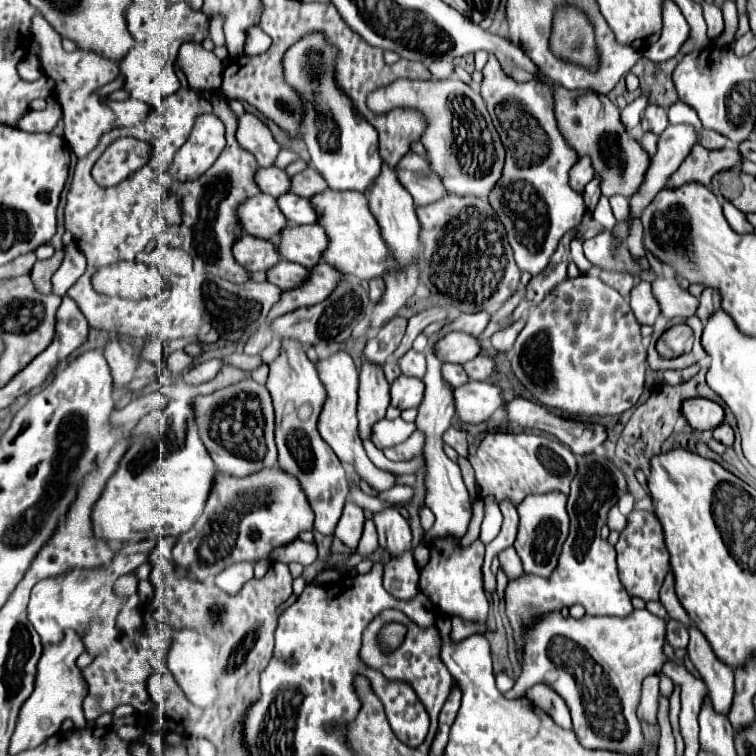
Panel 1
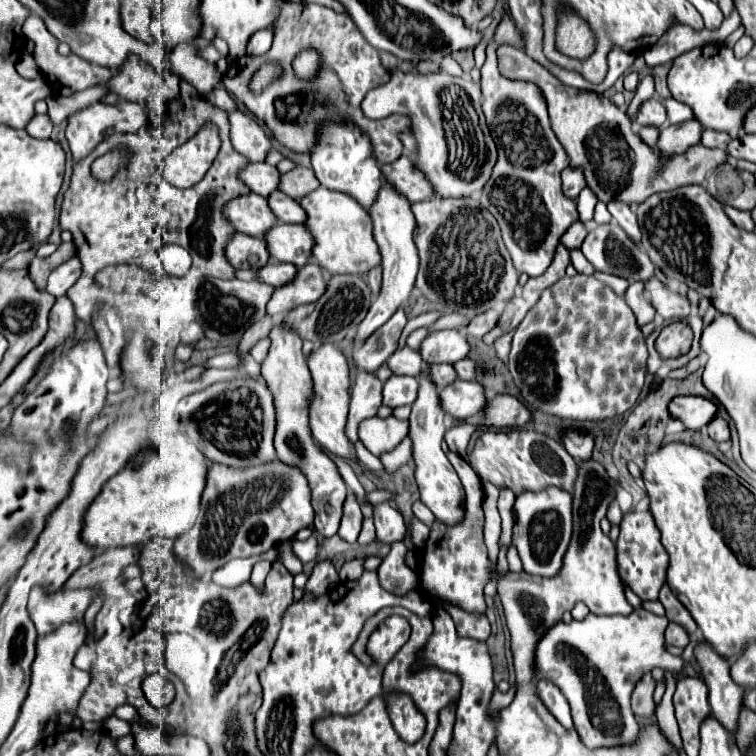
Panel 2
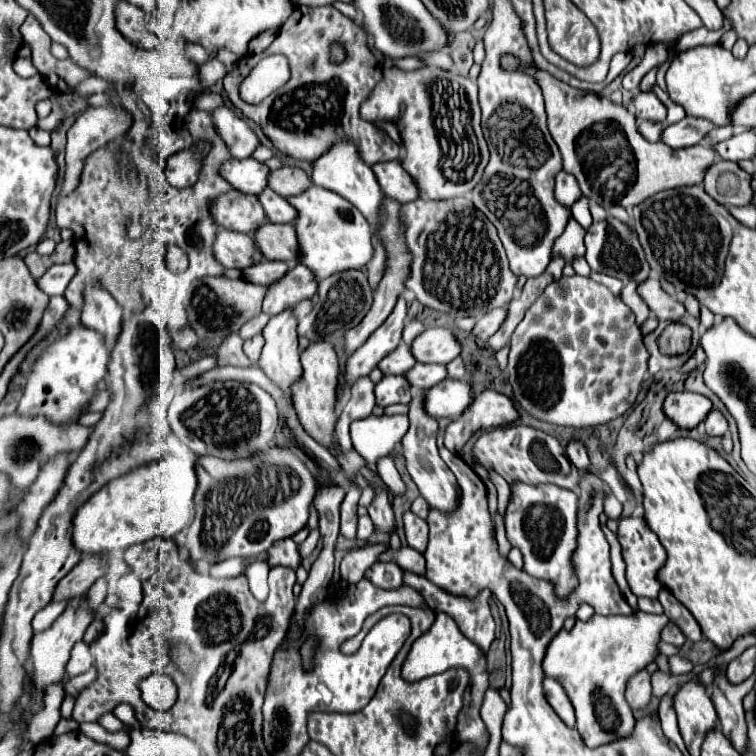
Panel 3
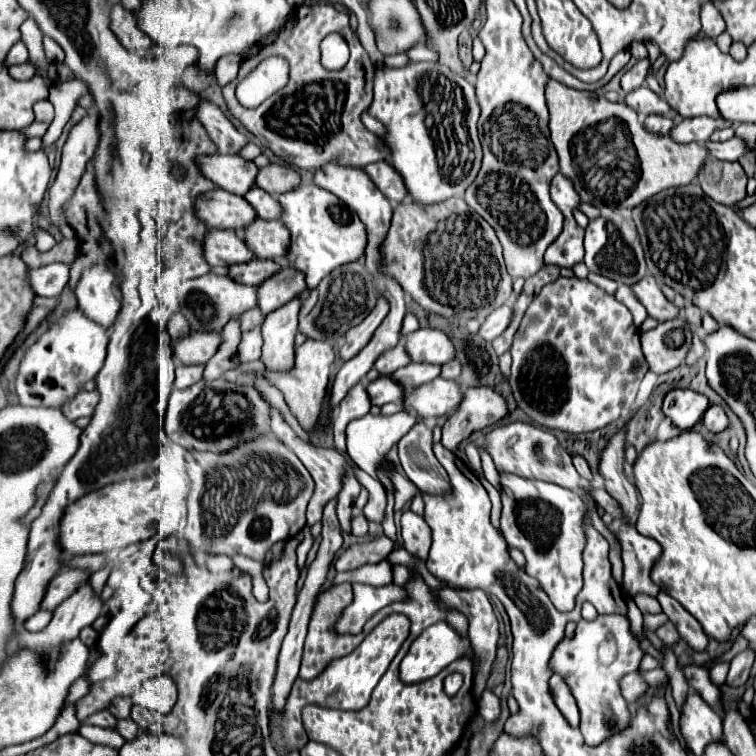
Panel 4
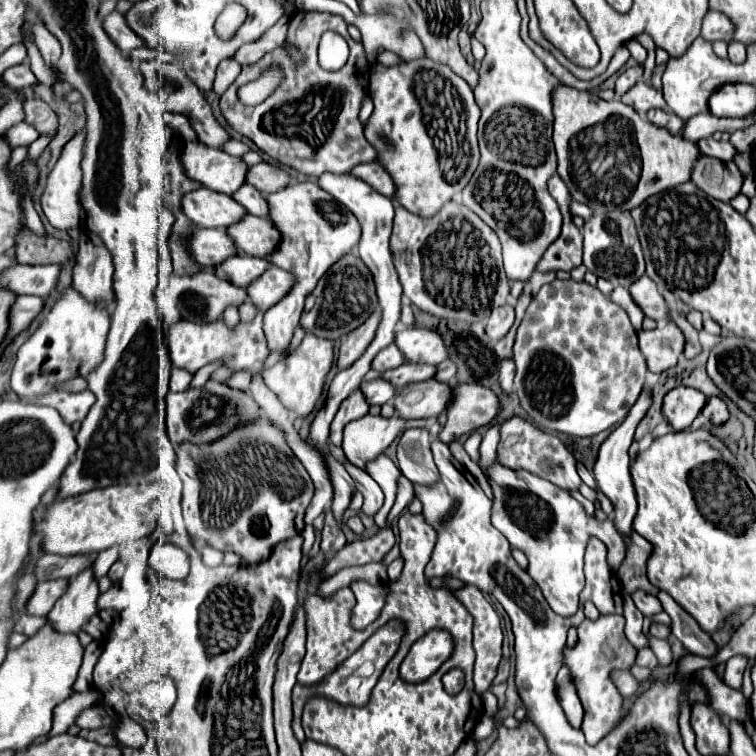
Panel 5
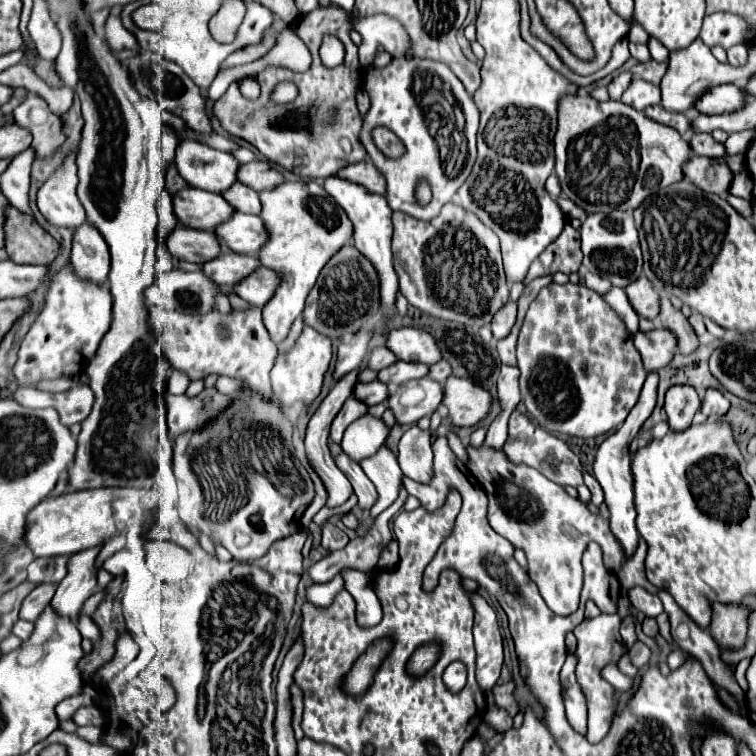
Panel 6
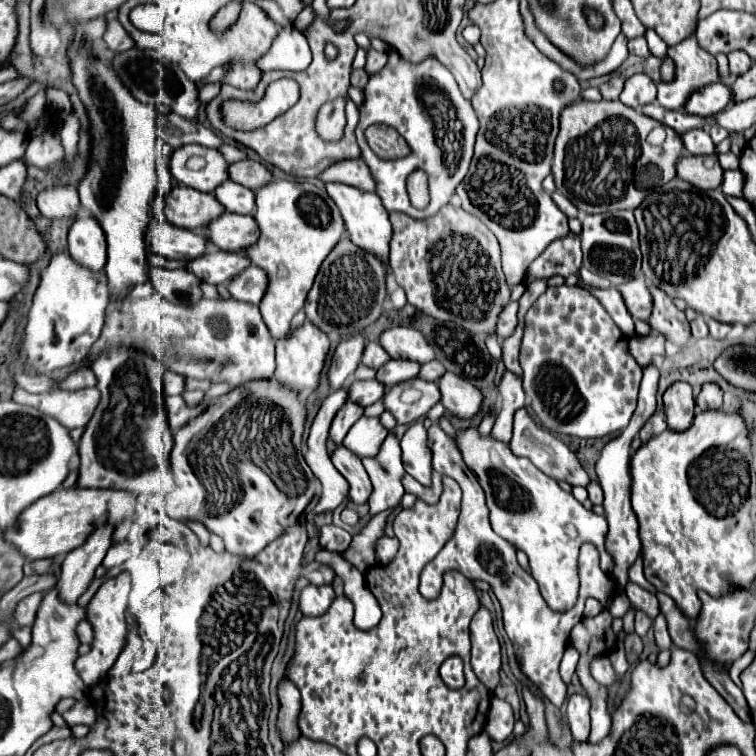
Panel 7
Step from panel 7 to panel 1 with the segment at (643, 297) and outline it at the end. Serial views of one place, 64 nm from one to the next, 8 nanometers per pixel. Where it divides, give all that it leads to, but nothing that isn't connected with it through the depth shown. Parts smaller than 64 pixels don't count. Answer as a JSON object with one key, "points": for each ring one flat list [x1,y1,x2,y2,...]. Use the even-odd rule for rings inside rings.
{"points":[[676,276,656,278,652,282,652,290,654,290,656,300,660,302,662,316,666,316,668,320,694,316,700,306,700,298,692,296,686,288,682,288]]}

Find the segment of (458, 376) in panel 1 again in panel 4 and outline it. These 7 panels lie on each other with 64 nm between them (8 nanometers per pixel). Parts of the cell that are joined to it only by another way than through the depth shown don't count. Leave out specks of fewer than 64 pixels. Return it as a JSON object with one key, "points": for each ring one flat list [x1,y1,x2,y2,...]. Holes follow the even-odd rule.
{"points":[[410,362,408,366,396,370,392,374,392,378,396,382,400,382,410,392,412,388,418,388,420,384,426,384,428,380,438,378,440,376,440,370,442,368,436,366,436,364,416,364,416,362]]}

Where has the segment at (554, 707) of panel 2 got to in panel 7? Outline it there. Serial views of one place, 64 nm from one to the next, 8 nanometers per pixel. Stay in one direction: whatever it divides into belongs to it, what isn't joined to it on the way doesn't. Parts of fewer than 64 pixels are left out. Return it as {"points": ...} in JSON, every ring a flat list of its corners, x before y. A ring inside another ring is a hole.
{"points":[[568,648,564,652,564,658,562,658,562,664,560,664,560,676,566,684,572,682,572,676,574,676,574,670,576,670,576,664,578,664,578,652,576,648],[582,694,568,696,566,718,568,718,568,724,570,724,574,740,578,740,578,742,588,740,588,734,590,734,588,710,590,710,590,700,586,696,582,696]]}

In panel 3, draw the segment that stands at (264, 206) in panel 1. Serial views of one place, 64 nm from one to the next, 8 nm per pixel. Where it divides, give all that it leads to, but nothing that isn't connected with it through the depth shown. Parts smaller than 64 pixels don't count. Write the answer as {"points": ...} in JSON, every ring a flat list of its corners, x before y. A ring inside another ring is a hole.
{"points":[[228,192,220,196,216,204,212,204,212,214,220,226,248,236,254,236,256,228,268,222,260,208,260,200,256,200,256,196,244,196,244,192]]}

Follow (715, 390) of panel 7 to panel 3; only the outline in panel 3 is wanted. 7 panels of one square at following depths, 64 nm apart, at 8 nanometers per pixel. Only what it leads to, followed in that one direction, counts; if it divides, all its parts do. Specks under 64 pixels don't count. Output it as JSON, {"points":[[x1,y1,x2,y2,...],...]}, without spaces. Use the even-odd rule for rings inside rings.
{"points":[[712,410,704,420,704,428,708,436,724,436,728,432,728,422,718,410]]}

